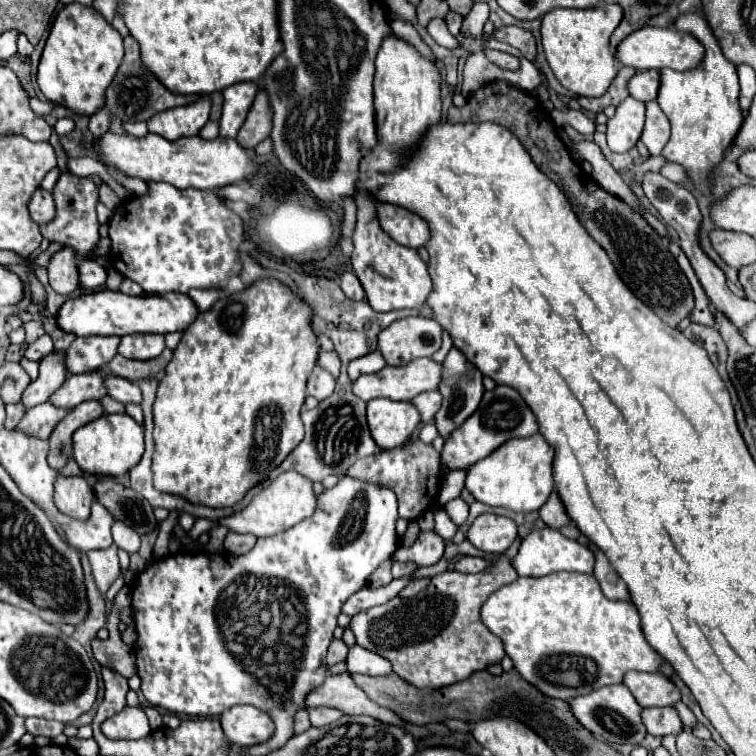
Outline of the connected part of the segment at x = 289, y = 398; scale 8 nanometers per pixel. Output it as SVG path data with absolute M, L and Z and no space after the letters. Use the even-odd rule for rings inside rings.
M274 279L256 281L240 293L222 297L210 311L200 313L182 333L152 407L154 487L212 509L240 503L302 441L300 409L306 399L306 379L316 365L318 351L320 345L310 327L310 307Z

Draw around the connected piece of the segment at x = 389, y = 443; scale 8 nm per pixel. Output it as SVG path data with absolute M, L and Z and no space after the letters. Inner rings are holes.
M368 401L366 421L380 449L400 447L420 425L420 413L408 401Z

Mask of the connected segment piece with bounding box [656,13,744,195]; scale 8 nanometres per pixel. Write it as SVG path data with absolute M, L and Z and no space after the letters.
M696 13L678 15L674 27L678 31L692 33L704 45L706 55L702 65L698 65L692 71L662 71L662 83L656 101L670 121L670 141L664 147L662 157L670 163L682 165L694 189L698 189L702 195L708 195L708 175L724 159L724 153L734 143L744 121L742 109L738 105L740 89L736 65L720 53L720 45L704 17Z

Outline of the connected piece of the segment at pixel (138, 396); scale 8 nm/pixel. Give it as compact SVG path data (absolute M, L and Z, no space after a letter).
M106 375L104 385L106 385L108 395L120 403L140 403L142 401L142 393L140 393L138 385L128 379L120 379L116 375Z

